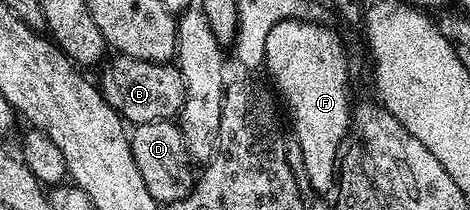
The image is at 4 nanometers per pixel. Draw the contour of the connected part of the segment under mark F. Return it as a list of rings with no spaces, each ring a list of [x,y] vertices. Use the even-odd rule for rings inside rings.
[[[298,19],[277,22],[269,30],[264,56],[265,71],[271,75],[270,83],[281,100],[283,95],[291,115],[291,128],[303,159],[302,175],[305,180],[307,175],[313,191],[327,193],[336,187],[343,139],[347,136],[347,128],[349,132],[353,124],[351,64],[347,61],[347,48],[342,38],[333,29]]]

